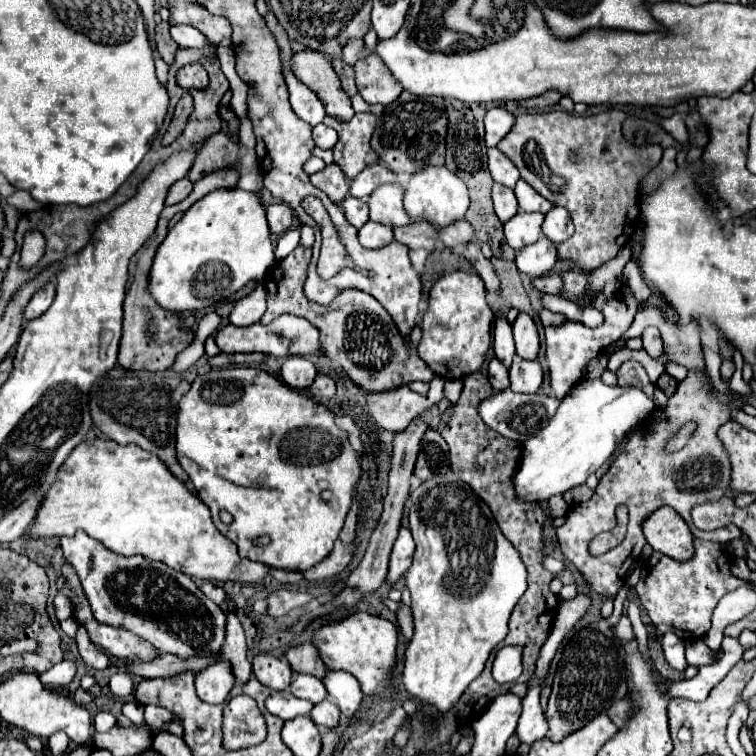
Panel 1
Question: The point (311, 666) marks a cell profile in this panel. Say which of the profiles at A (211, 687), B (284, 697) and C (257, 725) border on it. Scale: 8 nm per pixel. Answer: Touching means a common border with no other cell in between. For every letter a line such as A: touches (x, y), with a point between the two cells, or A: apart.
A: apart
B: apart
C: apart

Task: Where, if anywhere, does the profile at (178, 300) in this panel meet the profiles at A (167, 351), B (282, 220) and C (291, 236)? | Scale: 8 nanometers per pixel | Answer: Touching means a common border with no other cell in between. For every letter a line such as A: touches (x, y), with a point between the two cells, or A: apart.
A: touches (149, 279)
B: touches (267, 222)
C: touches (274, 251)

